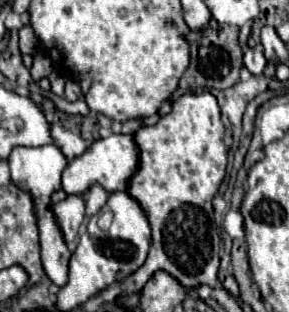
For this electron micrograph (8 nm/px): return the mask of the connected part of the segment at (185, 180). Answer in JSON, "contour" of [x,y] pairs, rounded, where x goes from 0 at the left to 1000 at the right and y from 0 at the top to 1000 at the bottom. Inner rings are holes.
{"contour":[[[702,292],[689,304],[675,304],[675,298],[626,304],[619,317],[599,324],[592,362],[557,375],[557,388],[543,401],[488,407],[467,426],[467,452],[481,465],[488,497],[481,497],[481,542],[446,587],[446,619],[495,663],[509,702],[516,702],[522,740],[529,740],[529,766],[522,766],[522,798],[516,798],[509,837],[460,881],[446,881],[433,894],[433,907],[426,907],[433,946],[488,933],[488,920],[509,907],[509,894],[550,862],[571,862],[578,875],[592,875],[647,926],[689,920],[709,907],[744,920],[758,907],[758,894],[751,894],[758,740],[751,740],[751,721],[737,702],[730,638],[751,625],[758,593],[779,567],[779,535],[785,535],[785,478],[772,458],[772,426],[779,426],[779,407],[765,394],[758,337],[751,337],[751,317],[723,292]]]}

